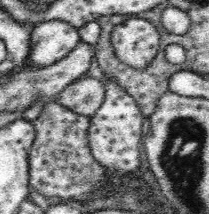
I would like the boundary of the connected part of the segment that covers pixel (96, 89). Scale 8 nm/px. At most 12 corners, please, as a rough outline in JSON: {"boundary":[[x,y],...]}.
{"boundary":[[80,78],[58,95],[70,111],[94,116],[106,88],[96,78]]}

